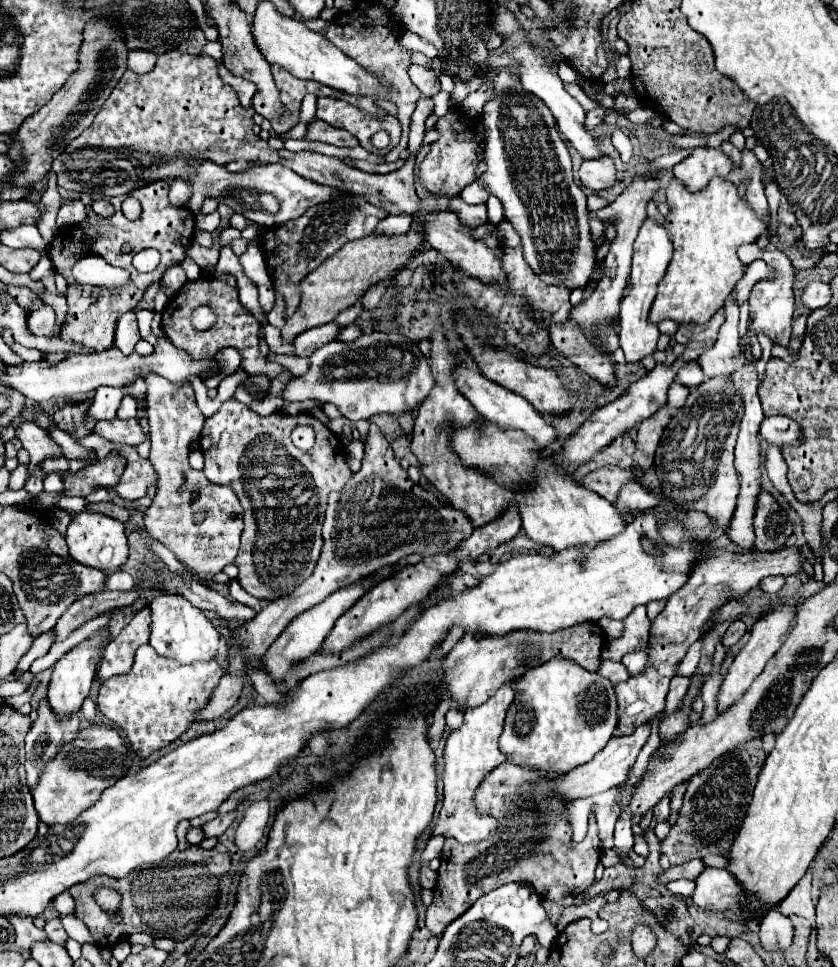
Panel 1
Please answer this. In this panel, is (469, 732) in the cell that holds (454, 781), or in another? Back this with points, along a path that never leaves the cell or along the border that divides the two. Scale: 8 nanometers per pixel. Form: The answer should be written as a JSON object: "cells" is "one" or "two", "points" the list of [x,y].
{"cells":"one","points":[[458,781]]}

